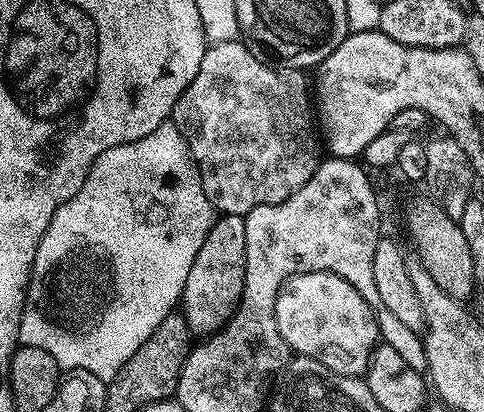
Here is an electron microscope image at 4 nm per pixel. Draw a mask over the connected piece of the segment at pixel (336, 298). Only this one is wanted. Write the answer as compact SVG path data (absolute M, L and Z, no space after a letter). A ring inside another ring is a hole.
M298 273L294 277L287 277L274 300L274 327L297 356L316 359L324 363L328 371L349 377L365 374L370 362L370 352L380 341L378 320L368 303L364 303L360 291L356 291L352 283L340 279L340 275L331 273Z

